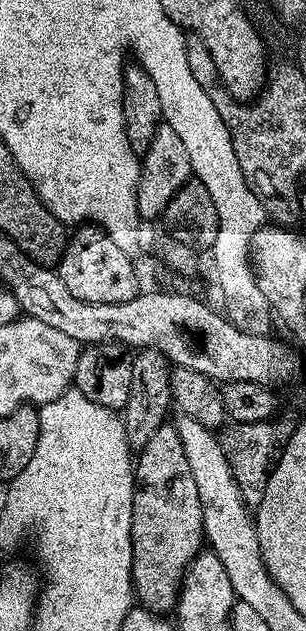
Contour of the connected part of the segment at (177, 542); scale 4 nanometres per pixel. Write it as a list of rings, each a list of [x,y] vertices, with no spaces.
[[[176,426],[155,429],[151,441],[147,441],[145,448],[136,456],[133,472],[131,574],[133,594],[142,608],[156,613],[169,613],[176,608],[185,572],[193,558],[203,550],[204,508]]]

